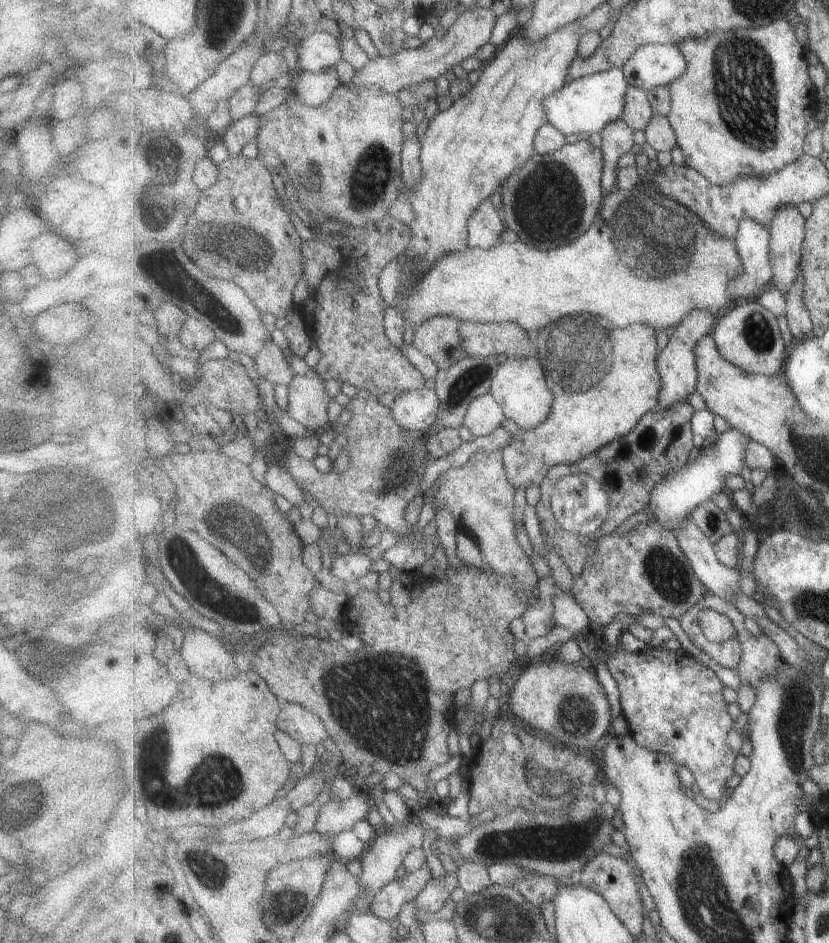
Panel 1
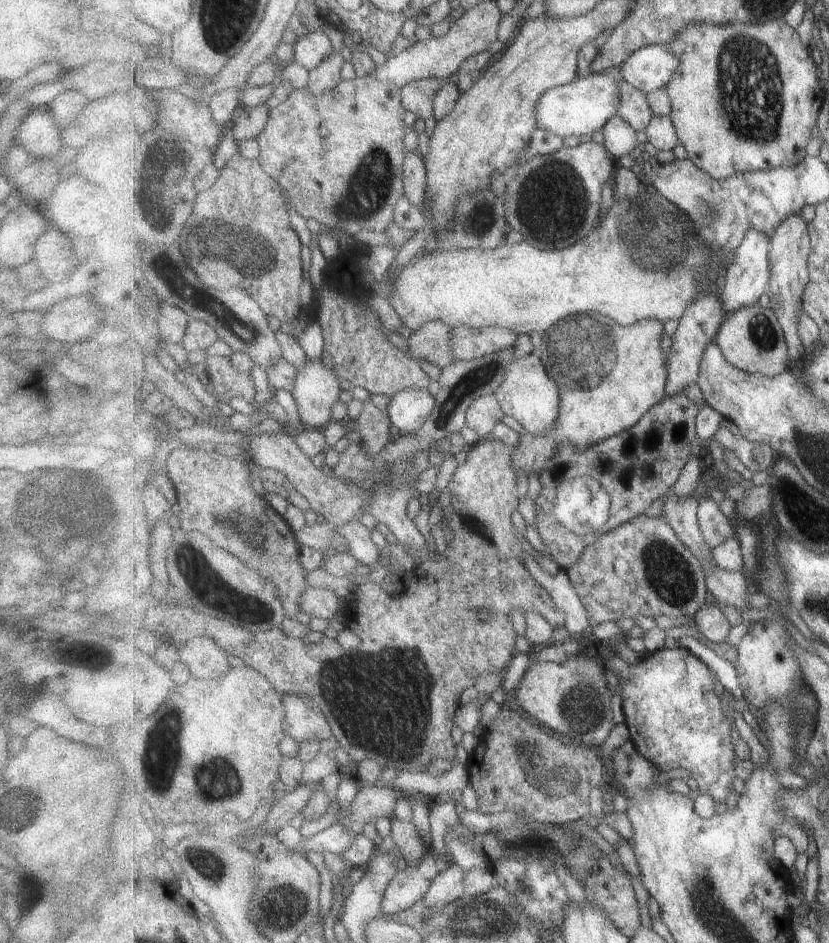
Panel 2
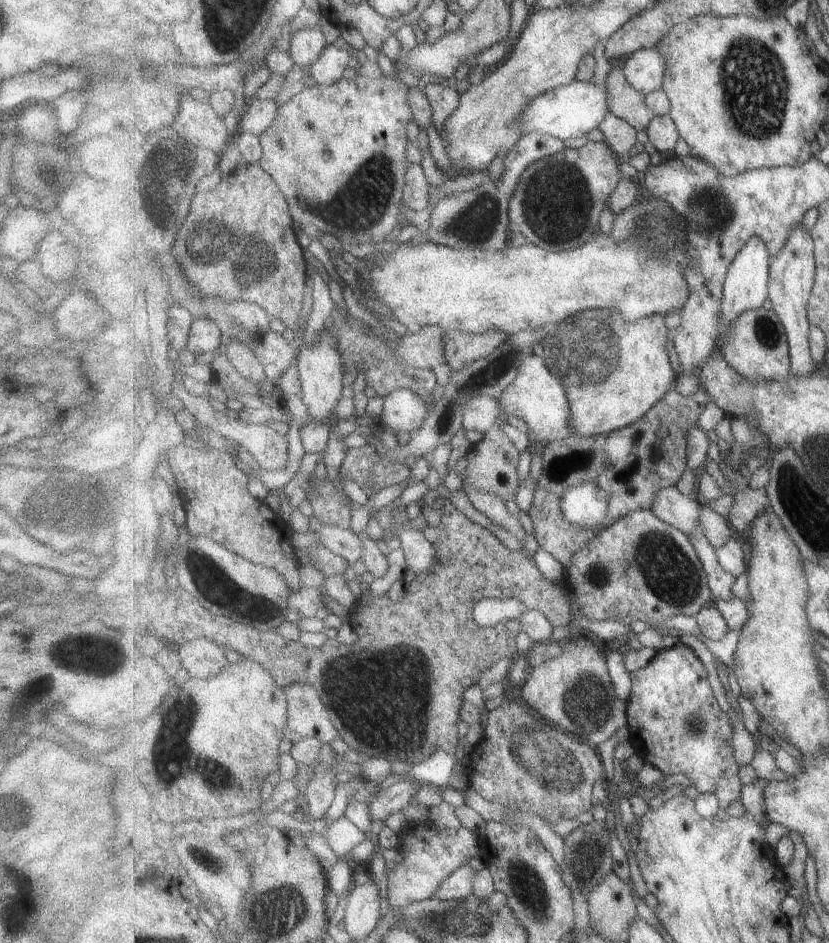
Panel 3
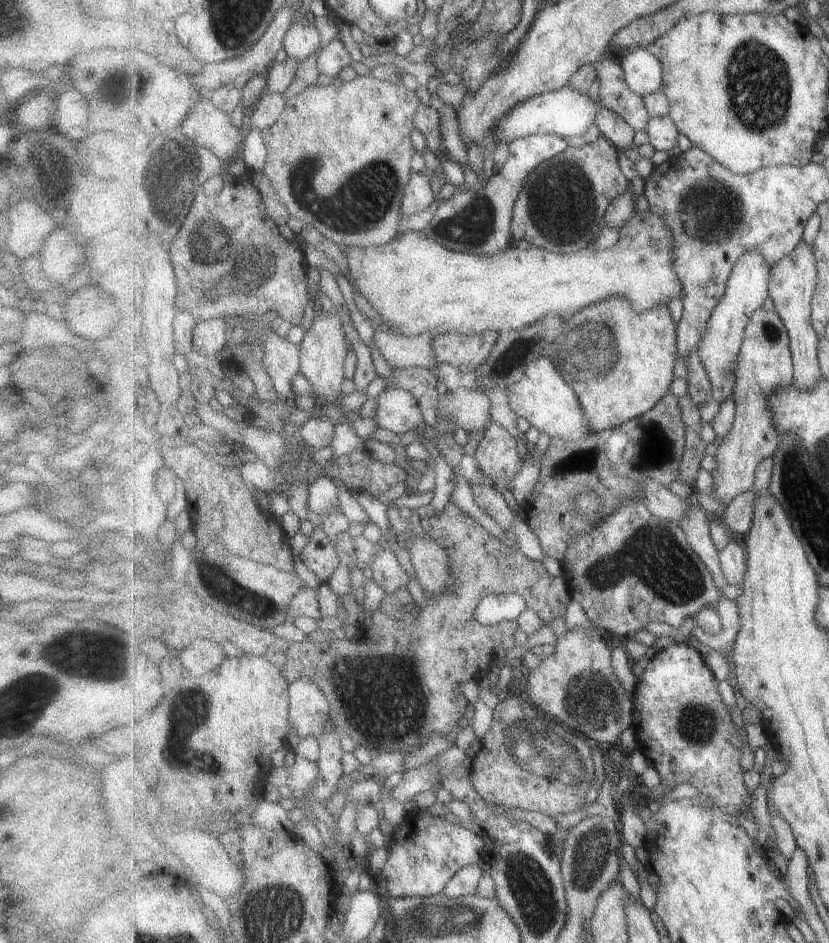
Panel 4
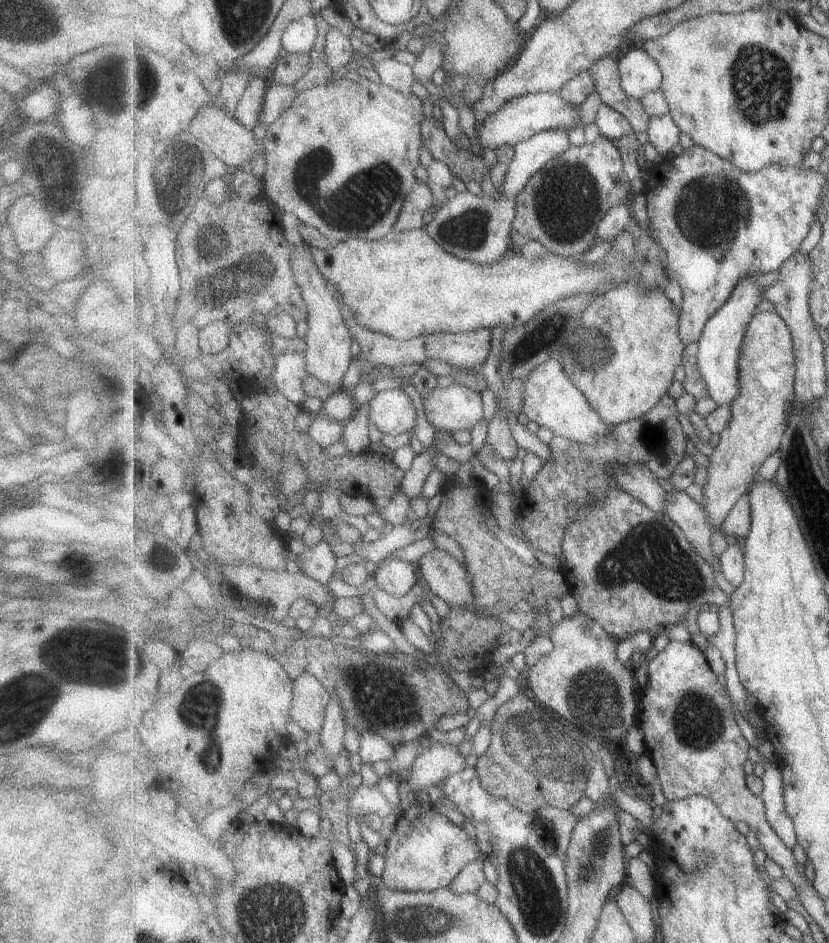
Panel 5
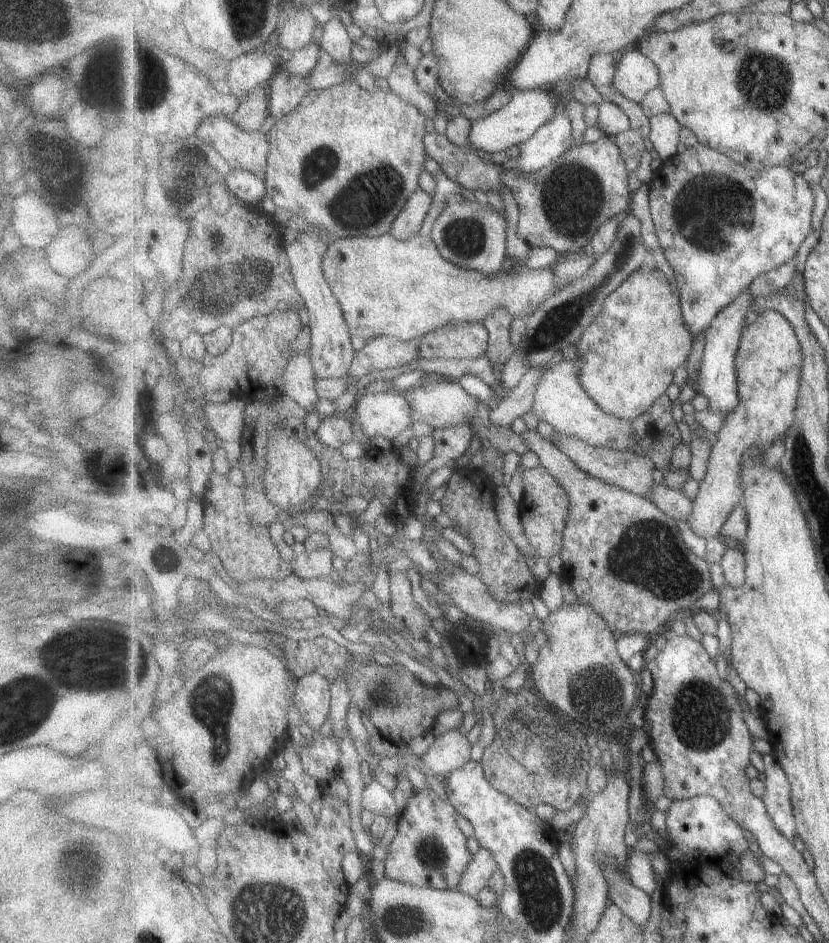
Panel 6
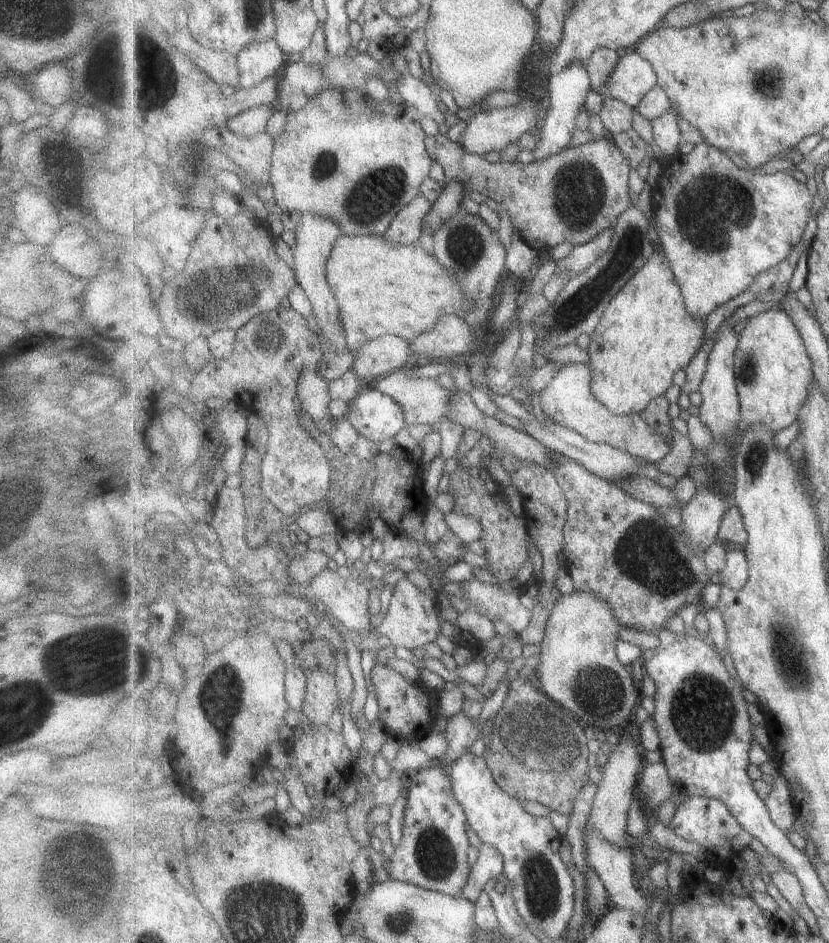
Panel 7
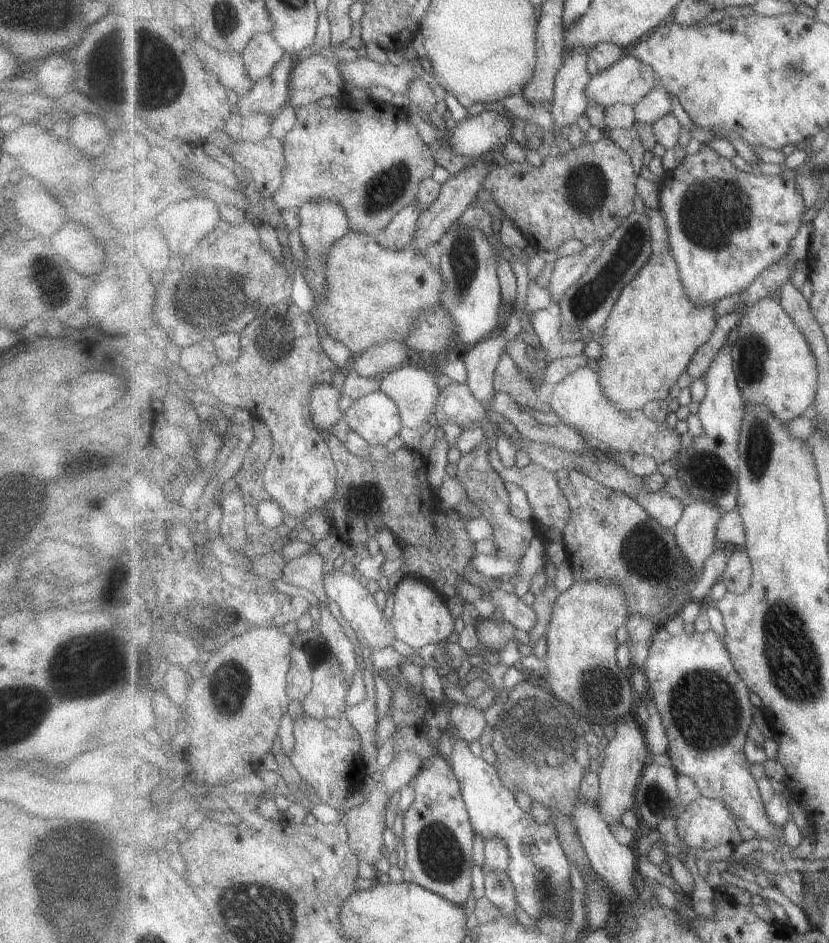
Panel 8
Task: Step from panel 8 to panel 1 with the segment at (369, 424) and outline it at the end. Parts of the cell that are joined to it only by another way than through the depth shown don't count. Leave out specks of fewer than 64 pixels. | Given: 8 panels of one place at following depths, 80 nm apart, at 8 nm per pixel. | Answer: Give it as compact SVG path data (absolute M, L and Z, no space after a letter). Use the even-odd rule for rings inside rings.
M421 388L401 394L391 408L401 428L418 434L429 434L439 418L441 402L435 389Z

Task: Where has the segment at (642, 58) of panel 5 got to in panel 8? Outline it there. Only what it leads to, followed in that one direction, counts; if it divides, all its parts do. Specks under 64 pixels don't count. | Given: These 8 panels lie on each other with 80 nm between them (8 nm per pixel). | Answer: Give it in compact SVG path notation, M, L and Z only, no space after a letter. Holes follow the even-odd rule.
M627 53L619 62L591 77L586 97L590 105L599 104L605 109L617 103L635 106L657 84L656 70Z

